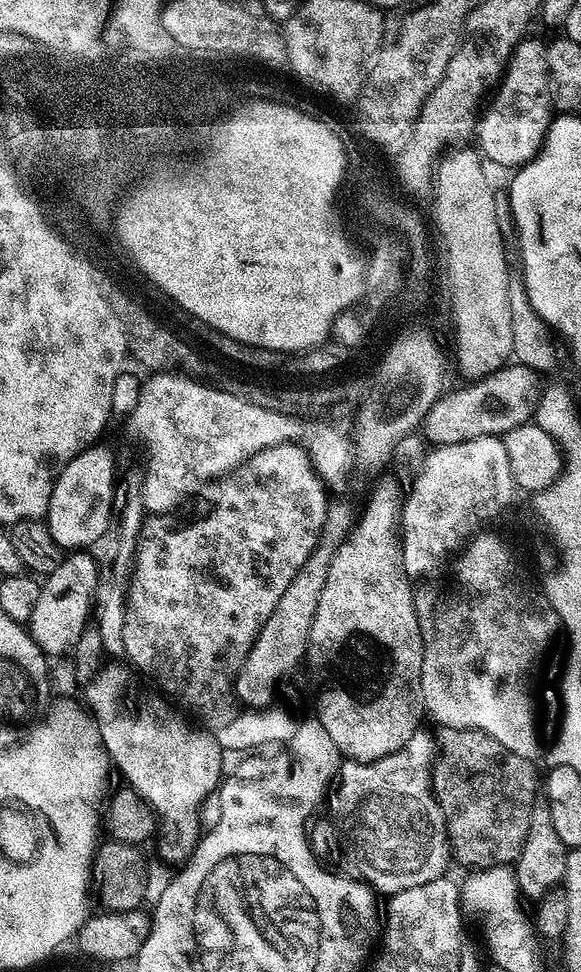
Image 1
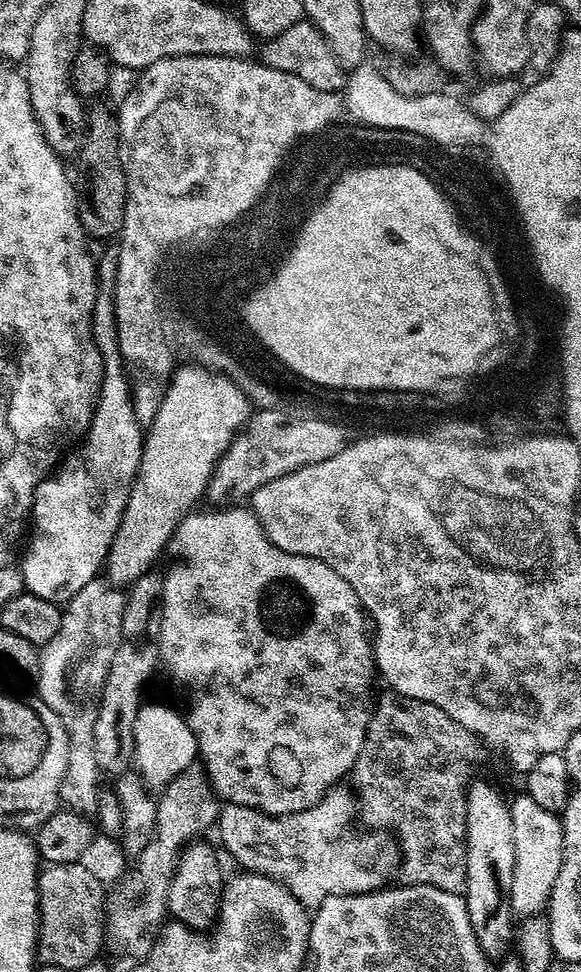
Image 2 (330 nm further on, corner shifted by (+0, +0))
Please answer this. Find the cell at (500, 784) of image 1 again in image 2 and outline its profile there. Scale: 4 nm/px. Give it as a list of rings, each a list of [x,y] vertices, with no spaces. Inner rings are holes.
[[[391,690],[385,691],[385,693],[381,700],[379,697],[375,701],[372,717],[366,730],[364,745],[350,773],[350,781],[352,780],[350,784],[354,789],[358,805],[359,823],[364,823],[363,827],[368,830],[395,830],[394,828],[397,828],[398,831],[405,832],[408,835],[408,850],[406,846],[406,868],[408,864],[407,883],[425,884],[426,886],[441,888],[447,892],[463,893],[466,886],[466,846],[468,845],[468,839],[466,838],[466,789],[477,775],[476,763],[483,758],[484,751],[486,751],[485,745],[480,737],[475,736],[475,734],[461,726],[458,722],[454,722],[454,718],[450,718],[450,714],[446,710],[442,710],[430,702],[406,698],[402,694]]]

